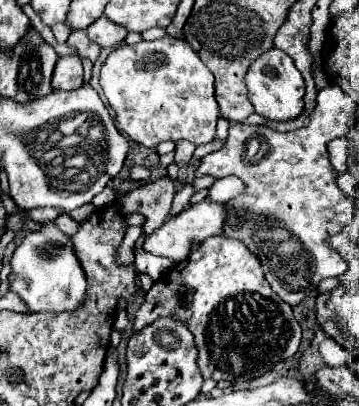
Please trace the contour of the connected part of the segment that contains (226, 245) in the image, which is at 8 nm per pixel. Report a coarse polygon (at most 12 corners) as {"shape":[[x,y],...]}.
{"shape":[[205,238],[131,332],[187,324],[203,378],[295,356],[301,326],[241,242]]}

